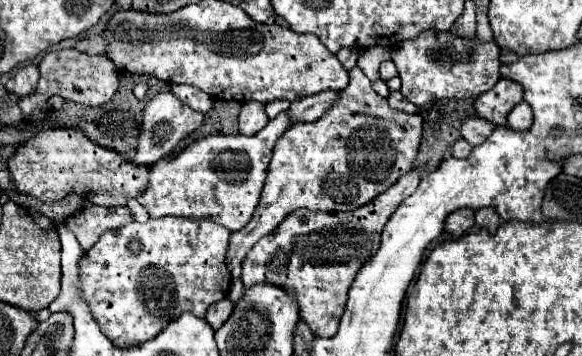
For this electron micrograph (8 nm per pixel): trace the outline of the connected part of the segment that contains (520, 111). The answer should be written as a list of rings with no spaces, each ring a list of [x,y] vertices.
[[[519,103],[517,107],[513,107],[513,111],[507,115],[507,125],[515,131],[523,131],[531,125],[531,107],[527,103]]]

